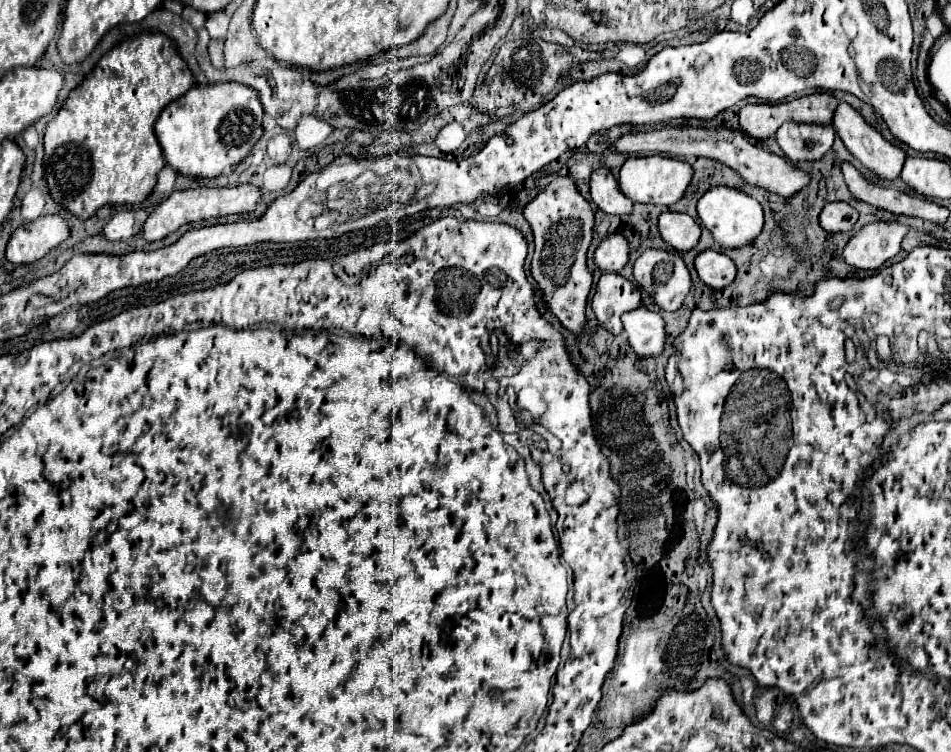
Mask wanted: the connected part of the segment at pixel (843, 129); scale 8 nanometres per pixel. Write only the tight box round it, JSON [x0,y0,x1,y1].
[834,103,906,181]

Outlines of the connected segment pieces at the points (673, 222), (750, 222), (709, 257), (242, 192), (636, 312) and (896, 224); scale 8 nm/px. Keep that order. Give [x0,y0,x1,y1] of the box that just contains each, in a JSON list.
[[658,211,700,251],[698,187,764,249],[694,249,736,289],[144,183,262,241],[622,307,666,357],[844,221,908,271]]

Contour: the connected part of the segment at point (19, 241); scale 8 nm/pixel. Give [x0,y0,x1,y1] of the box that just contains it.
[6,215,70,265]

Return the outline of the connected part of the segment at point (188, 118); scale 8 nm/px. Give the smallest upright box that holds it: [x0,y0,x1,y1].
[156,83,262,179]

